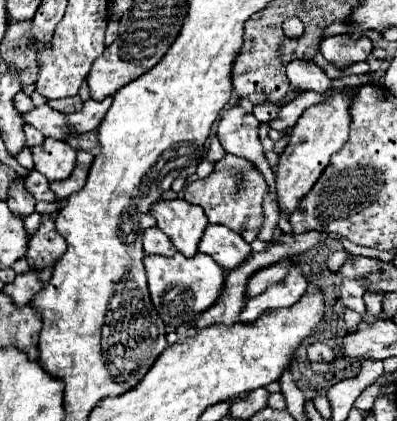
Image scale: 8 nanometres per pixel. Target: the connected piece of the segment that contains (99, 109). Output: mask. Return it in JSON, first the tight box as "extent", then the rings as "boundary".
{"extent":[69,98,113,134],"boundary":[[[105,98],[103,102],[95,102],[95,100],[85,102],[81,112],[69,114],[69,128],[73,128],[73,132],[77,132],[77,134],[95,130],[101,124],[101,120],[105,118],[111,102],[113,102],[111,98]]]}

